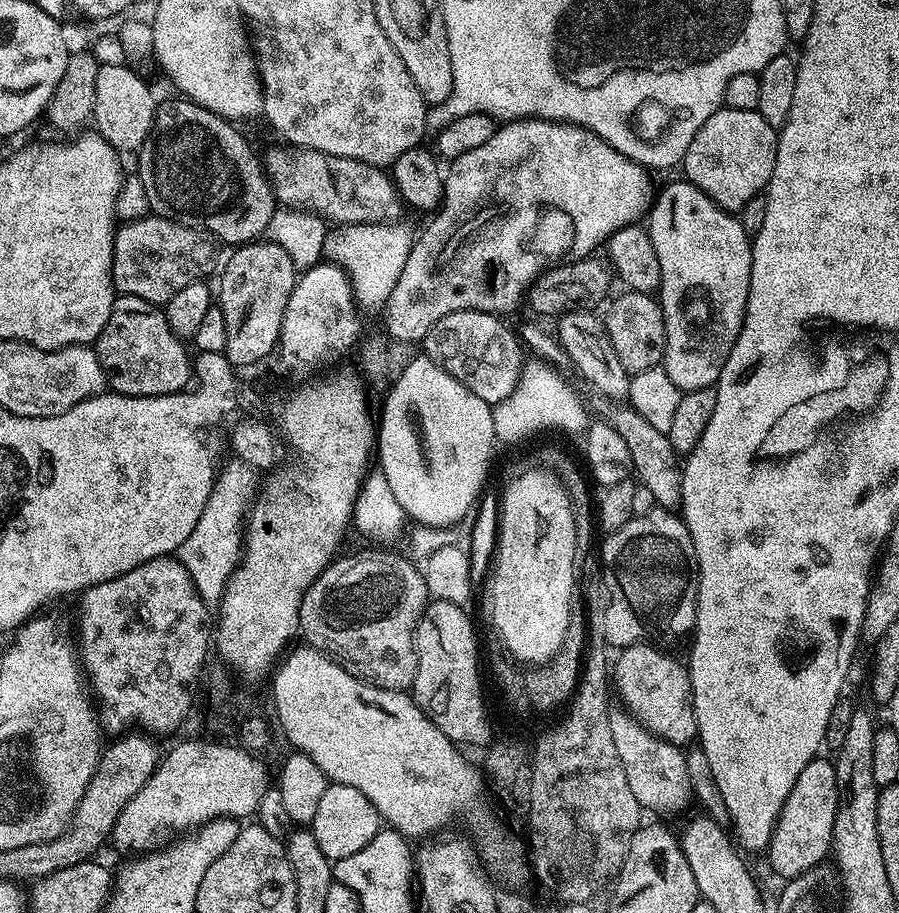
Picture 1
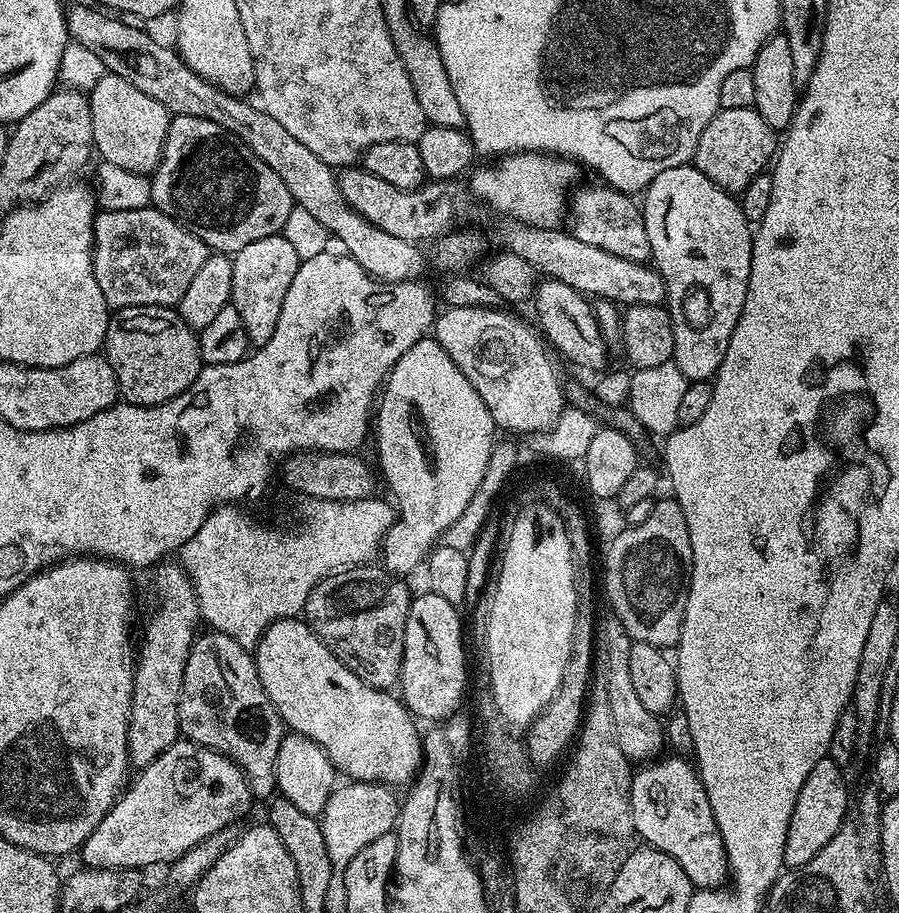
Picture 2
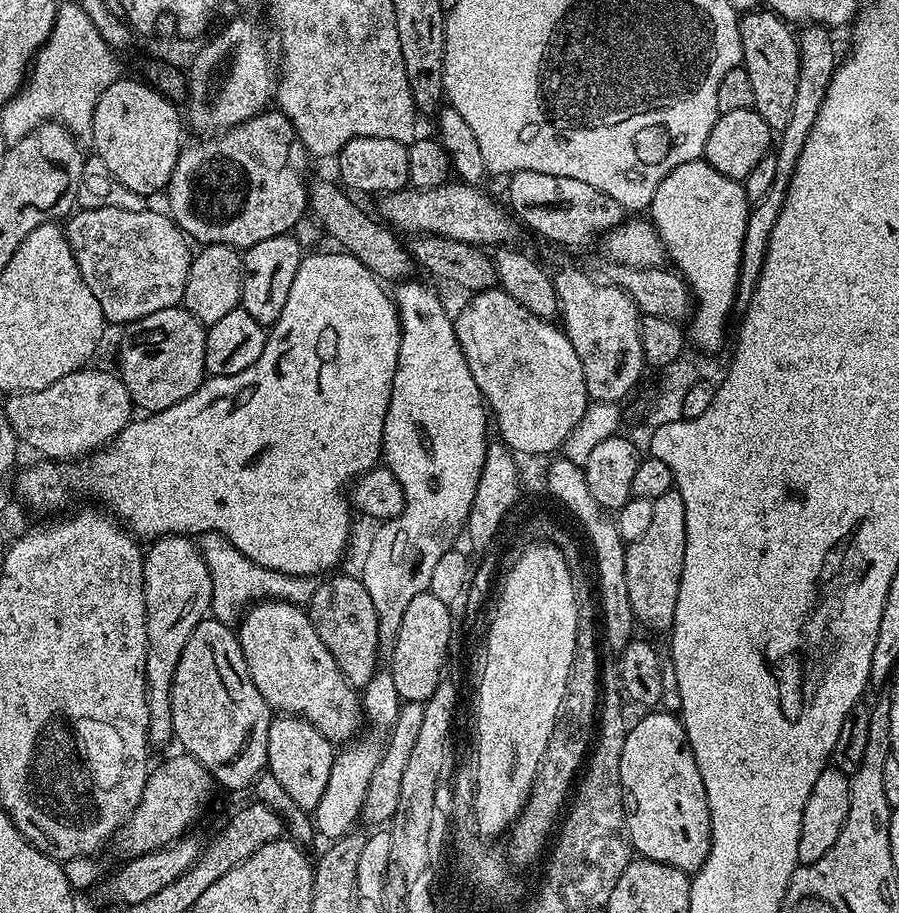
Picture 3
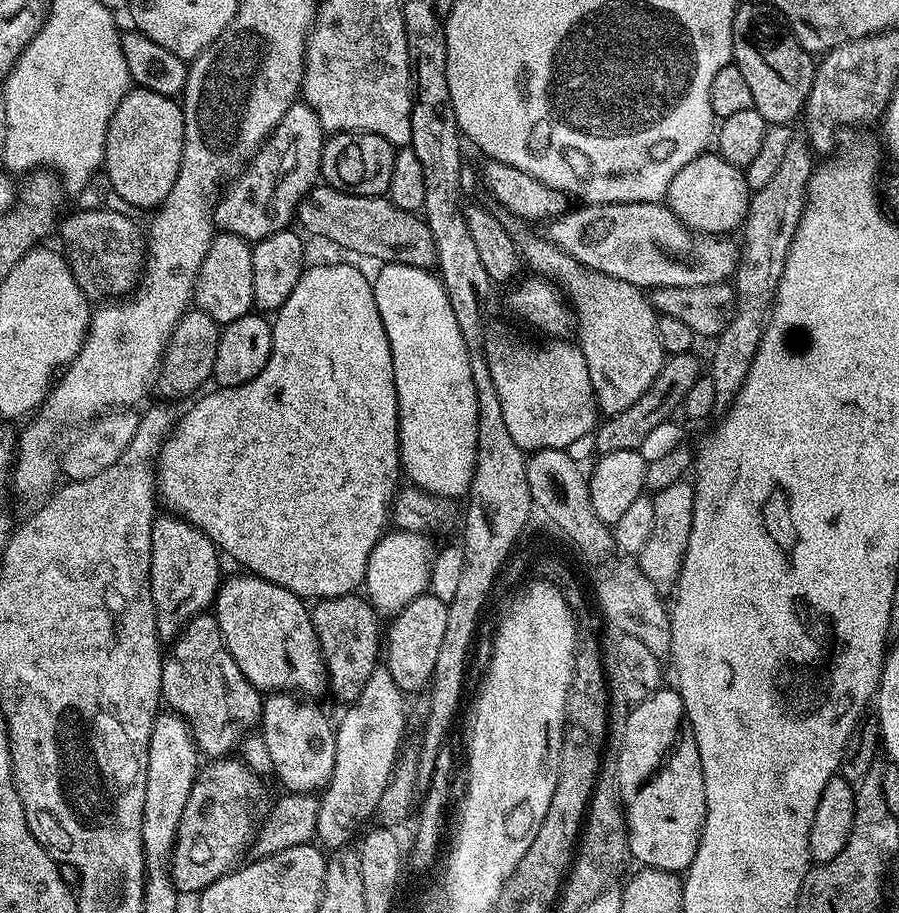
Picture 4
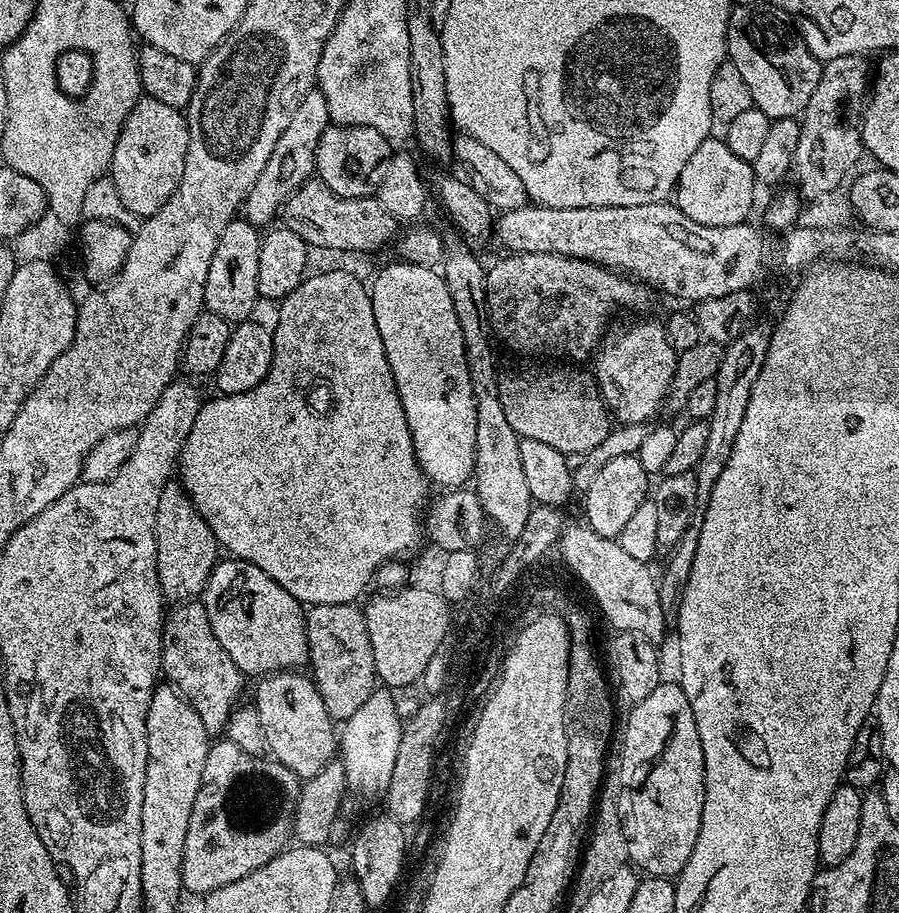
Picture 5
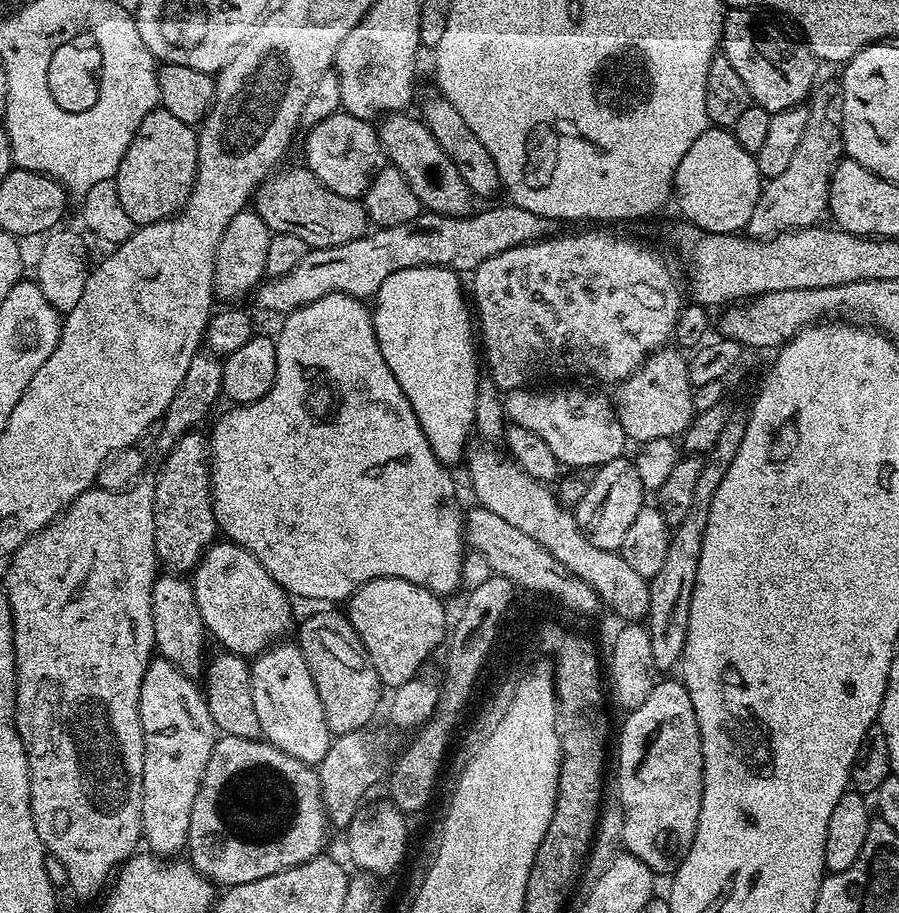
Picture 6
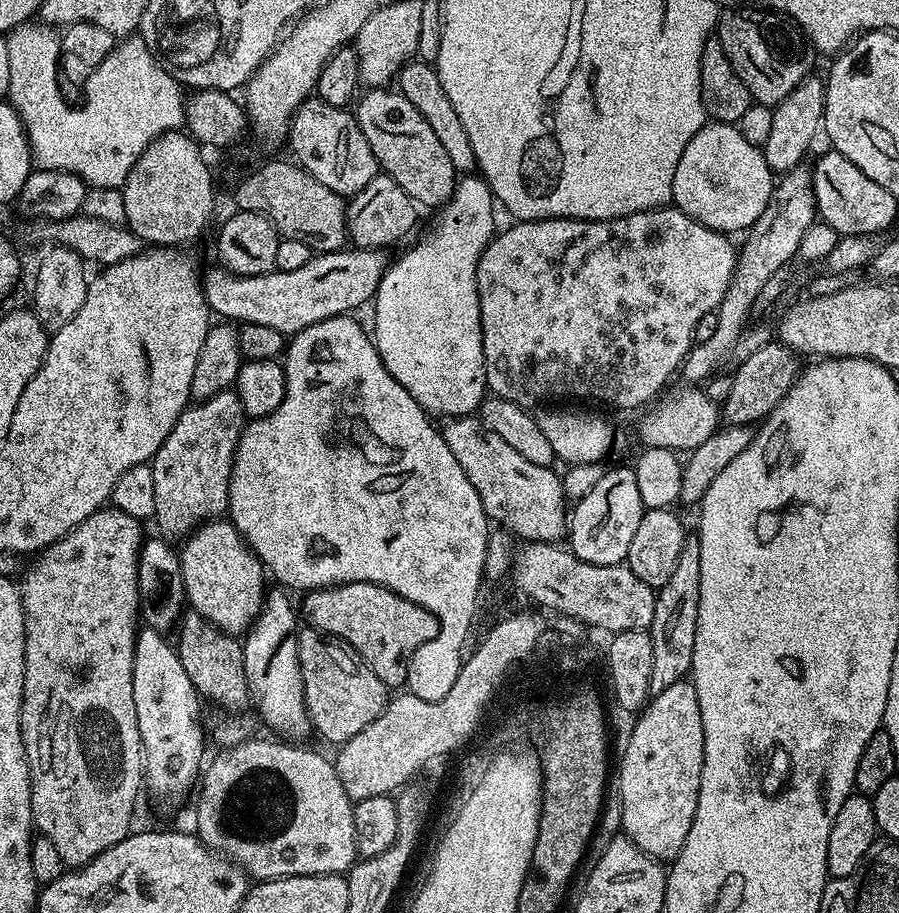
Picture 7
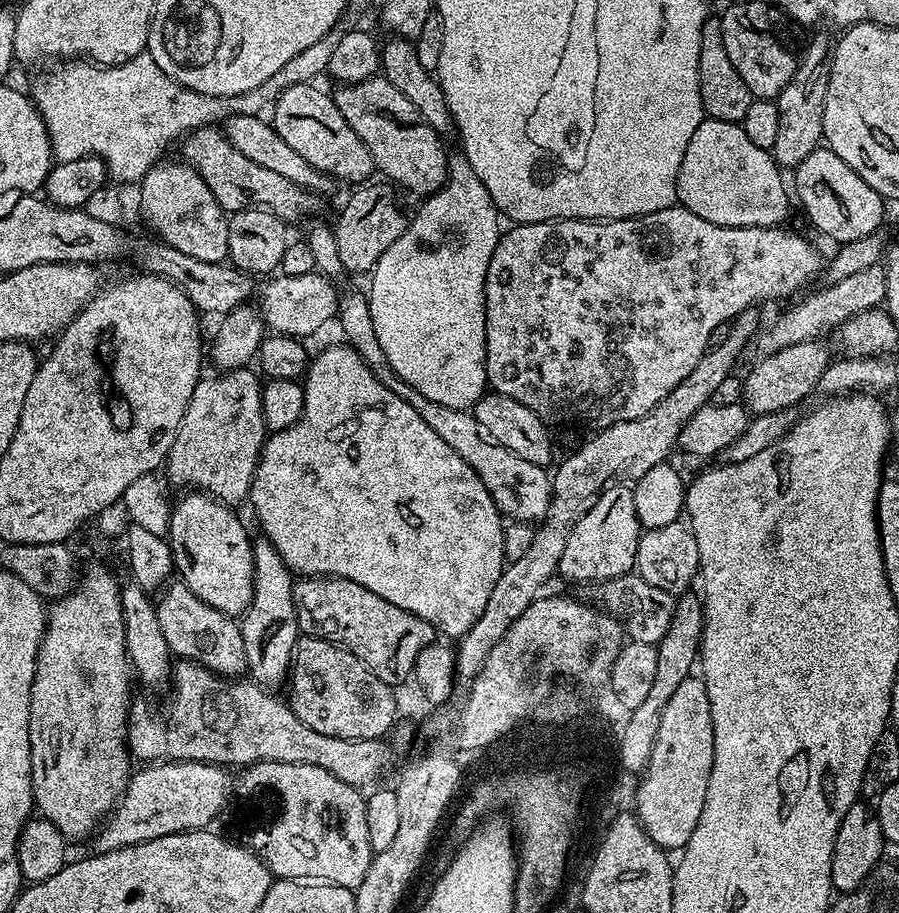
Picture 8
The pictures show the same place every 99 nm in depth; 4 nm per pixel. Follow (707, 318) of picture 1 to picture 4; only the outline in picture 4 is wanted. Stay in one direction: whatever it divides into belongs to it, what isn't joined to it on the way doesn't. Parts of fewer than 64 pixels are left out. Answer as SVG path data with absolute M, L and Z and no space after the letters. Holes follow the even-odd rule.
M708 150L674 174L668 187L666 203L672 213L694 232L732 234L728 232L735 228L737 231L743 225L749 199L748 183L743 171L726 162L715 151Z

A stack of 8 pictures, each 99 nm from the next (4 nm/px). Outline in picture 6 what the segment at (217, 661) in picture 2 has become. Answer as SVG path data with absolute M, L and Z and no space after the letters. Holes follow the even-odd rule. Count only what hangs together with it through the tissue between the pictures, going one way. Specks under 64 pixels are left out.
M176 574L157 575L152 586L152 613L156 652L163 659L170 661L182 674L199 677L206 668L206 629L202 622L202 614L198 610L198 602L192 593L191 583Z

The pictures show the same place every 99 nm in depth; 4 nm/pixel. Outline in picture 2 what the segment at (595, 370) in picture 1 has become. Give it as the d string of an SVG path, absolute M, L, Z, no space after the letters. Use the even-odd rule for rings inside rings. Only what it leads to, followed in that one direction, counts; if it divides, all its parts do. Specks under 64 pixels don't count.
M544 278L537 283L532 293L530 307L536 311L535 323L545 341L557 353L560 351L570 363L580 368L600 368L607 362L609 345L600 334L596 313L590 305L589 297L583 292L574 290L574 286L566 286L566 282Z

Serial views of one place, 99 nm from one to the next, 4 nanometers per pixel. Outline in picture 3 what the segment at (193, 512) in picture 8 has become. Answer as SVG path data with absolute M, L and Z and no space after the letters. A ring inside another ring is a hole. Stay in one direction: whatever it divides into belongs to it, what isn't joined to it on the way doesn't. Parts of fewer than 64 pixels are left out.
M261 600L244 613L238 624L238 635L250 678L254 678L258 694L266 698L273 710L309 720L336 746L351 741L361 731L361 697L340 673L301 605L286 600Z

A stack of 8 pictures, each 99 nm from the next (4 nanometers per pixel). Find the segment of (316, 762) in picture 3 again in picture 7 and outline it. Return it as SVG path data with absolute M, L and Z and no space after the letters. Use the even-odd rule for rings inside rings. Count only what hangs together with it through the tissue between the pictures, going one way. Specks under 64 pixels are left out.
M283 587L267 593L264 606L256 623L243 637L244 661L246 662L246 686L251 707L260 711L260 716L272 728L281 732L281 737L304 736L313 731L312 720L304 701L304 683L298 662L298 612L288 601L289 593Z

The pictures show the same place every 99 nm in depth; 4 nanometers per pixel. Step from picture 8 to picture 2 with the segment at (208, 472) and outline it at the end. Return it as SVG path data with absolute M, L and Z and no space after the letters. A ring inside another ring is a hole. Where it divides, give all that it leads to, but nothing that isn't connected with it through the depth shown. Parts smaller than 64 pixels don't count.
M161 562L155 565L152 576L152 596L156 605L148 616L148 625L144 628L144 641L139 641L138 655L135 657L135 668L132 673L132 701L130 702L130 718L128 719L128 759L133 769L145 768L158 754L162 754L175 740L181 739L180 719L178 718L178 702L182 694L182 678L186 670L186 662L190 658L192 642L197 635L196 623L201 623L200 603L196 597L190 578L184 573L179 563Z

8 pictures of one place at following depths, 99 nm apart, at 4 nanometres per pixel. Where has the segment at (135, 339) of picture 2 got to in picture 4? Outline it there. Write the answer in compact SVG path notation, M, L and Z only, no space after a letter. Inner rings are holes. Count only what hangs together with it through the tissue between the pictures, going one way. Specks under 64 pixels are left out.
M199 310L185 312L183 318L176 323L164 347L164 355L160 359L154 381L155 391L160 391L165 396L161 396L165 401L173 402L172 400L180 400L191 392L199 393L205 387L203 384L212 380L220 330L221 325L216 324L210 314Z

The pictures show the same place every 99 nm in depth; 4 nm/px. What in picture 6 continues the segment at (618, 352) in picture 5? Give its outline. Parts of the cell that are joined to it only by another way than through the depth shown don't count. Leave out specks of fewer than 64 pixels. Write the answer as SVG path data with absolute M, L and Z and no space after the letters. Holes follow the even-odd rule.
M665 346L651 353L636 371L615 385L616 417L629 441L673 439L683 434L690 426L694 415L694 387L688 373L689 361L679 354L681 355L675 347Z

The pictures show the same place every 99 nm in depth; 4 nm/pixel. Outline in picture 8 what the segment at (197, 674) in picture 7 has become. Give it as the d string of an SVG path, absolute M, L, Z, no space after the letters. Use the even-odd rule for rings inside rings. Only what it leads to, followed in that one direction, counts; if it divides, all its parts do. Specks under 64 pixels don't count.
M183 582L169 583L159 593L155 606L166 646L170 646L173 657L190 659L214 675L225 678L240 678L247 673L246 645L242 642L239 623L233 617L206 606L206 602L202 602Z

